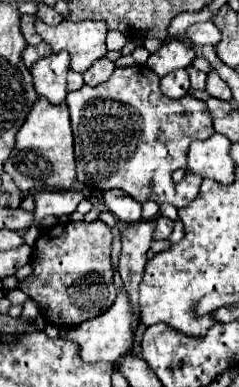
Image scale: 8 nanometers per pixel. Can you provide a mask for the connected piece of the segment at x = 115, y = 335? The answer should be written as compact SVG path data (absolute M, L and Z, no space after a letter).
M123 289L117 293L117 299L107 313L103 313L91 321L85 321L83 325L77 325L69 331L59 331L61 339L71 341L79 347L79 357L85 363L97 363L97 361L113 363L113 361L117 361L123 353L127 353L127 349L131 349L131 335L133 335L131 333L131 307L127 301L127 293Z

